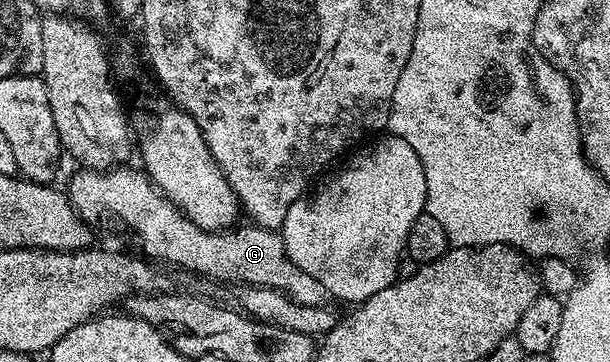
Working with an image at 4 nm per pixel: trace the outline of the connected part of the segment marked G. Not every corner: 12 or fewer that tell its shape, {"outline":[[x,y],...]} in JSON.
{"outline":[[78,169],[70,204],[143,256],[327,306],[278,231],[200,229],[145,171]]}

